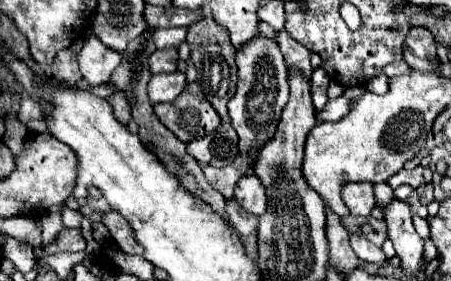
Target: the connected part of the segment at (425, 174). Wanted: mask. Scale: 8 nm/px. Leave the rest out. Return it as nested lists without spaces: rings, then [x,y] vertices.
[[[419,165],[409,171],[403,168],[400,172],[392,176],[387,183],[394,189],[402,184],[408,184],[416,189],[423,183],[430,183],[432,181],[432,174],[430,167]]]

